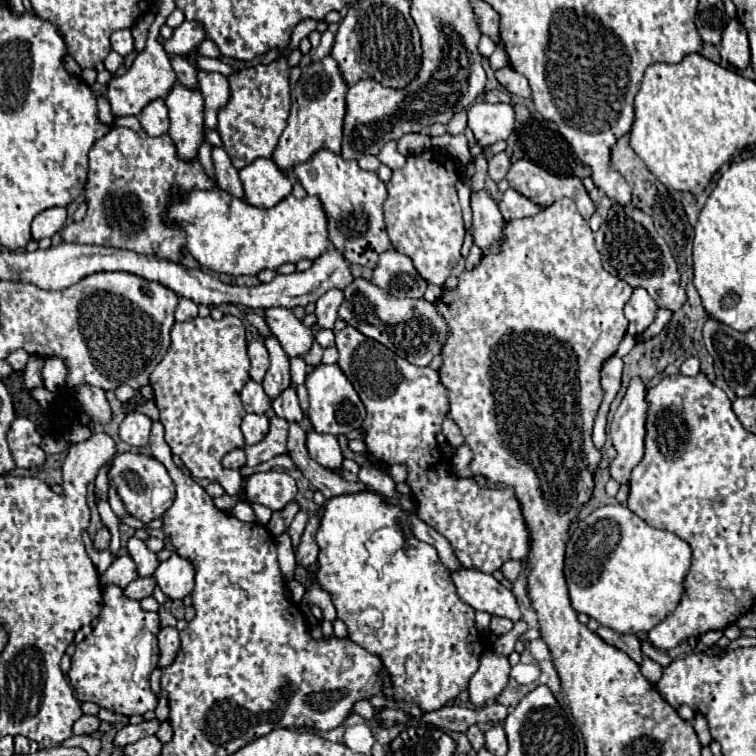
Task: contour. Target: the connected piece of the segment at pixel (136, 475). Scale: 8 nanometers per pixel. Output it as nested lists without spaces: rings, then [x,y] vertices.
[[[121,453],[111,461],[109,481],[117,487],[121,501],[125,503],[125,509],[143,521],[145,525],[153,519],[159,519],[171,505],[173,505],[173,491],[175,485],[165,469],[165,465],[153,457],[147,455],[135,455],[135,453]]]

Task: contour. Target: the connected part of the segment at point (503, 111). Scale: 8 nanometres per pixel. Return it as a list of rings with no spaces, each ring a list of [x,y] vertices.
[[[479,101],[469,107],[469,127],[481,145],[491,145],[507,139],[513,133],[515,111],[511,103],[485,103]]]

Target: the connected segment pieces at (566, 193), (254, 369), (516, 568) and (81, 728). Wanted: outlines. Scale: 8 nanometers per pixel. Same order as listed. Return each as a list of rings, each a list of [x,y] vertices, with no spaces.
[[[521,159],[511,165],[507,179],[515,191],[543,207],[561,197],[569,197],[577,203],[577,209],[585,221],[589,221],[589,217],[595,213],[595,205],[591,203],[579,177],[555,177],[529,159]]]
[[[255,337],[249,341],[249,359],[251,359],[251,369],[249,375],[255,383],[261,383],[267,369],[269,369],[269,353],[265,351],[263,339]]]
[[[505,561],[505,563],[503,563],[503,567],[501,567],[501,573],[503,573],[503,577],[505,577],[505,579],[515,581],[515,579],[517,579],[517,575],[521,573],[521,569],[523,569],[521,561]]]
[[[81,715],[81,719],[73,725],[73,733],[75,735],[91,735],[99,729],[99,717],[95,715]]]

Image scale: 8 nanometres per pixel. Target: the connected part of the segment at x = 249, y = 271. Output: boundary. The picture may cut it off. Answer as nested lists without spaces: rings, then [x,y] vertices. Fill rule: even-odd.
[[[299,181],[293,191],[275,207],[253,207],[219,187],[211,191],[171,189],[165,221],[183,229],[185,251],[199,265],[225,275],[257,275],[263,269],[277,271],[283,263],[315,259],[327,247],[327,217],[317,197],[305,193]]]

